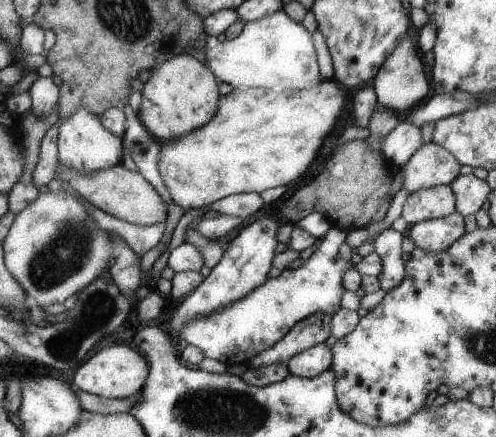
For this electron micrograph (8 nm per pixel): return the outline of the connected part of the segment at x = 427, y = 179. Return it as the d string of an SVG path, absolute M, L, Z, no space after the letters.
M433 141L426 143L401 168L404 178L401 188L412 194L420 188L450 185L459 178L460 168L459 160L444 146Z

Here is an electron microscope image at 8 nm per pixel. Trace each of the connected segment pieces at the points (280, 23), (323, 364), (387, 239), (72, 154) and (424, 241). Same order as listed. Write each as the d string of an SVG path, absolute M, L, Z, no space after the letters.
M283 9L246 22L236 38L207 36L205 52L206 67L218 81L231 84L233 88L296 90L316 86L321 81L310 32Z
M320 343L289 358L289 374L300 378L314 378L331 366L332 350L327 344Z
M392 227L384 230L375 238L375 252L382 258L382 272L378 276L381 288L386 292L396 288L406 274L406 266L402 259L401 244L403 240L401 232Z
M78 108L70 118L58 122L58 160L60 164L72 168L78 174L100 172L104 168L118 166L123 160L123 139L114 136L104 128L99 116L94 116L86 108Z
M454 213L435 219L423 220L412 225L408 238L414 242L416 248L426 252L444 252L459 238L464 236L464 218L462 213Z

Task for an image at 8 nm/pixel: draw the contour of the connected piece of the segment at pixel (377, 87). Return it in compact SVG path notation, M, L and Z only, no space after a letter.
M404 36L400 40L400 44L396 46L396 50L392 52L387 58L387 62L380 68L379 75L374 79L373 84L377 101L390 108L393 111L401 112L403 110L410 109L410 106L418 100L422 100L430 86L428 86L428 78L426 78L426 72L424 72L424 64L420 60L420 54L416 50L416 44L414 44L414 38L412 36Z

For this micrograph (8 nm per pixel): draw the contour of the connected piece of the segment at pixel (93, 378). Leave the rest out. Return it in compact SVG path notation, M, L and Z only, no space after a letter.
M112 344L100 352L96 352L92 358L74 370L72 384L88 394L98 395L107 399L130 398L132 394L140 392L147 382L150 365L144 356L137 352L136 348L128 344Z

